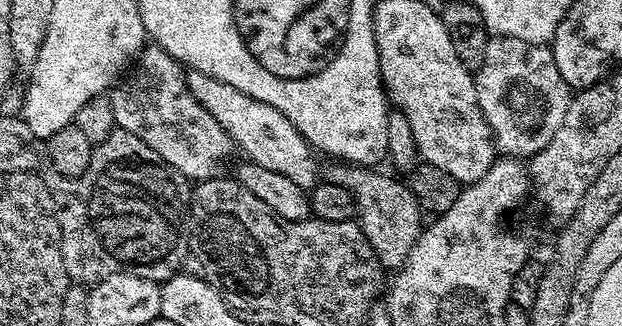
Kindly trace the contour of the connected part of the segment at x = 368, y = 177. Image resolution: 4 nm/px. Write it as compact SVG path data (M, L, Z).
M335 161L332 164L326 178L349 189L349 193L355 198L358 225L375 251L379 266L384 269L402 267L425 226L425 212L419 207L412 188L406 182L403 184L401 180L394 179L399 178L394 174L382 175L379 169L342 161Z

